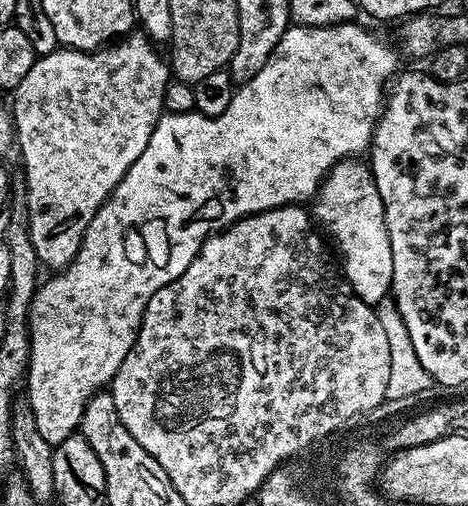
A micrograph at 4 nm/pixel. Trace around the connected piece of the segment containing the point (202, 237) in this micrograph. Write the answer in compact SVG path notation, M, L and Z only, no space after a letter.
M357 21L324 28L291 25L290 29L284 32L280 44L276 44L272 56L268 56L268 64L264 64L264 68L260 68L260 72L256 72L252 80L241 83L235 89L232 104L228 104L228 112L220 112L220 116L215 118L197 112L193 114L163 113L159 118L152 132L152 140L148 140L148 148L140 152L136 164L128 168L120 184L116 184L114 193L96 212L96 216L92 216L92 224L88 224L84 232L82 246L74 261L65 270L50 276L47 282L45 279L39 285L30 305L30 368L26 372L24 390L30 397L32 412L35 413L36 426L40 430L40 435L44 436L44 440L50 446L58 446L81 427L84 408L88 400L92 400L94 394L105 391L109 387L120 364L124 364L124 356L128 356L128 352L134 347L138 329L142 327L142 317L148 300L152 300L157 290L164 288L169 282L182 275L184 268L192 264L192 260L207 240L214 234L227 230L231 224L240 221L241 218L247 218L249 214L258 214L261 210L271 210L281 206L309 203L318 193L322 182L336 163L347 161L351 156L365 155L369 151L374 141L374 125L378 123L378 117L382 114L388 83L399 69L397 68L399 55L393 45L390 47L384 39L377 38L372 31L365 30L364 27L358 25Z

